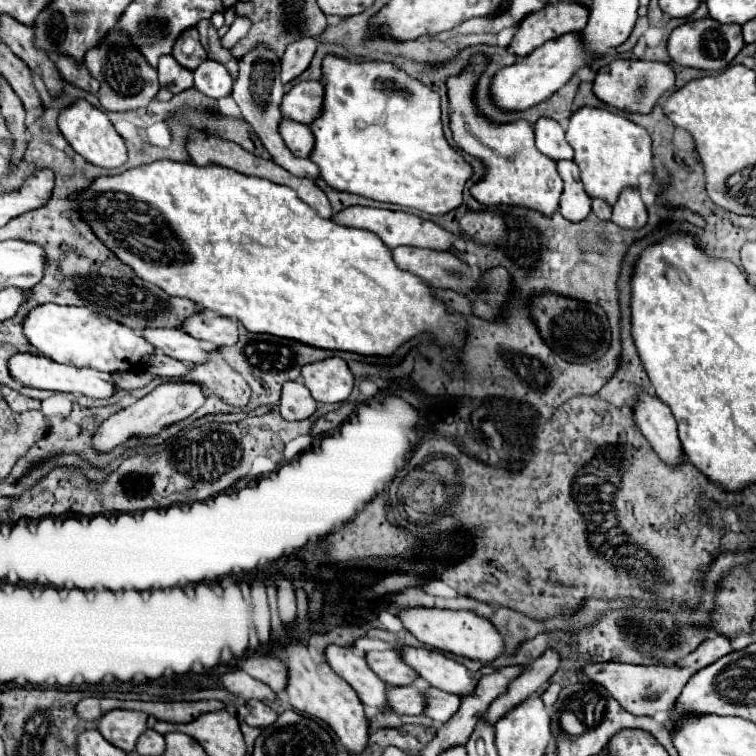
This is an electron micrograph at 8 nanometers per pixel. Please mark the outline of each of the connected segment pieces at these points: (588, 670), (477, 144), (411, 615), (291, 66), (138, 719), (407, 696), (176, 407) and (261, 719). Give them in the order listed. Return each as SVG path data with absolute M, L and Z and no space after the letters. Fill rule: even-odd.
M716 635L716 637L706 639L704 643L700 643L700 647L698 647L692 655L688 655L688 659L684 659L680 665L672 665L672 667L664 667L664 665L652 667L652 665L650 665L650 667L644 667L644 665L624 665L624 663L606 661L606 663L586 663L584 669L582 669L582 673L584 673L590 681L604 685L604 687L612 693L612 697L614 697L628 713L654 717L654 715L660 715L660 713L668 713L668 711L670 711L670 705L676 703L676 699L678 699L678 695L682 693L684 685L688 683L688 679L690 679L696 671L700 671L700 669L708 667L708 665L712 665L714 661L718 661L718 659L724 657L724 655L728 655L730 651L732 651L730 637L726 637L726 635ZM654 693L658 693L660 697L654 699L654 701L648 701Z
M476 53L470 57L470 63L466 65L462 73L446 79L448 99L452 107L450 129L452 129L454 141L464 153L482 161L486 169L484 177L470 187L470 193L480 205L488 205L488 207L494 207L500 203L524 205L544 215L552 215L558 209L562 179L556 171L556 163L536 149L534 127L524 119L518 119L512 123L496 123L478 111L478 105L474 101L474 91L488 63L490 63L488 55Z
M406 607L398 611L398 619L402 625L424 645L450 651L454 655L462 655L478 661L494 661L502 653L502 637L494 629L494 625L472 611L452 611L452 609L436 609L436 607Z
M300 37L298 41L290 43L282 55L282 81L288 83L294 77L298 77L302 71L306 71L306 67L310 65L314 51L316 51L316 39L312 37Z
M116 709L116 711L108 711L108 715L100 719L98 731L104 735L106 741L130 753L134 751L138 737L146 731L148 727L146 721L148 721L146 713Z
M414 685L390 687L388 689L388 711L396 715L420 715L424 709L424 699L420 689Z
M168 381L168 383L160 383L146 397L138 399L130 407L126 407L122 411L114 413L112 417L108 417L104 421L104 425L100 425L100 429L94 435L94 447L98 451L106 453L106 451L112 451L116 445L124 443L128 437L134 437L134 435L150 437L150 435L158 433L162 427L190 417L198 407L202 407L204 401L206 401L204 387L200 383L192 383L192 381L176 381L176 383Z
M252 699L246 703L246 709L248 709L248 713L246 713L244 721L252 727L268 727L270 723L274 723L278 719L278 713L270 705L266 705L264 701Z

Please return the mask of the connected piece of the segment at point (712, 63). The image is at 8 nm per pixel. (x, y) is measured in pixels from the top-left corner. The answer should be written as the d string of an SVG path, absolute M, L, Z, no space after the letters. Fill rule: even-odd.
M710 17L688 21L688 23L680 25L678 29L672 31L672 35L668 39L668 53L676 63L680 63L684 67L704 69L704 71L726 69L732 63L732 59L740 53L742 47L744 47L744 39L742 39L740 25L722 25Z

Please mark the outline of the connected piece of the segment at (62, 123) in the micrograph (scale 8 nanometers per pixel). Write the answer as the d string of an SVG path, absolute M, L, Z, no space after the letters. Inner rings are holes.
M76 99L72 105L60 109L58 113L58 129L64 135L64 139L72 145L72 149L82 155L88 163L100 165L100 167L120 167L126 163L126 145L124 139L116 133L106 113L86 99Z

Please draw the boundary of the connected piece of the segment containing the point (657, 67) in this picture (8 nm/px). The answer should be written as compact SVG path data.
M616 59L598 71L594 79L594 93L598 99L620 111L648 115L652 113L662 93L674 87L674 83L676 83L676 75L668 63L644 61L644 59Z

